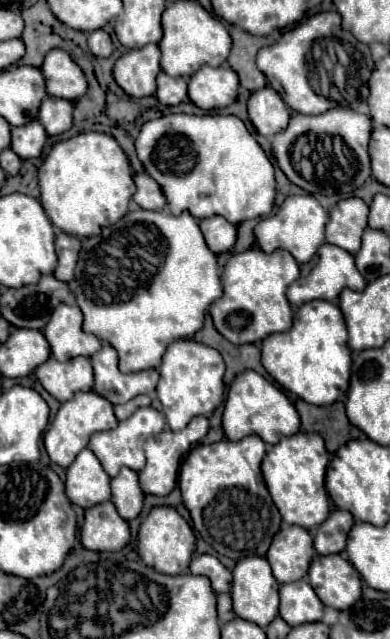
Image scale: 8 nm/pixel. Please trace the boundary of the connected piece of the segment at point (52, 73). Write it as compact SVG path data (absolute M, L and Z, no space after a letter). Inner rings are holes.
M65 50L47 52L41 72L45 76L47 92L51 96L75 102L87 90L87 80L81 66Z

